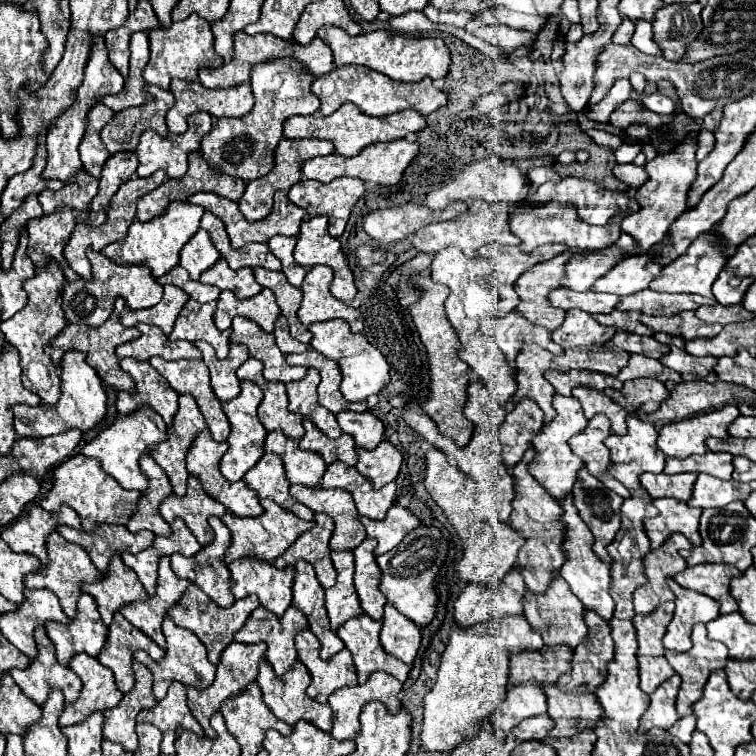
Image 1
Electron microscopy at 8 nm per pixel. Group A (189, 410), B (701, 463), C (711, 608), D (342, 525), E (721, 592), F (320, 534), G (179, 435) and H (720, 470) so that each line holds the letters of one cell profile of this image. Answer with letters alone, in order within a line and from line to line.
A G
B H
C
D
E
F

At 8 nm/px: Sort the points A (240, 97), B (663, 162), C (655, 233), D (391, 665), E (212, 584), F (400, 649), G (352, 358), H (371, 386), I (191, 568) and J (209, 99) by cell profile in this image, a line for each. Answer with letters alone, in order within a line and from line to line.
A J
B C
D
E I
F
G H

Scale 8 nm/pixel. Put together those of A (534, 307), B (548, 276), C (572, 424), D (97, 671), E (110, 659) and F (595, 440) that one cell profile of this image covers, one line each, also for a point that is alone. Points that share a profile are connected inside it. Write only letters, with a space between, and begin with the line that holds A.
A B
C
D
E
F

